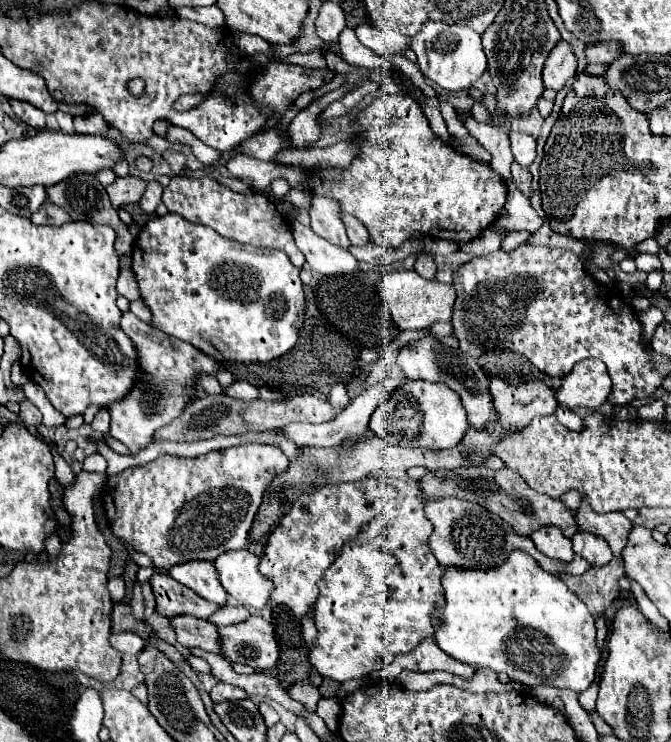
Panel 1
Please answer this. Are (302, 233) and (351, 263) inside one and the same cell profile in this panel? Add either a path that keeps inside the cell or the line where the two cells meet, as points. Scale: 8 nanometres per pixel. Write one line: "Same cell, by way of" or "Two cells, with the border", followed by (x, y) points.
Same cell, by way of (322, 258)

